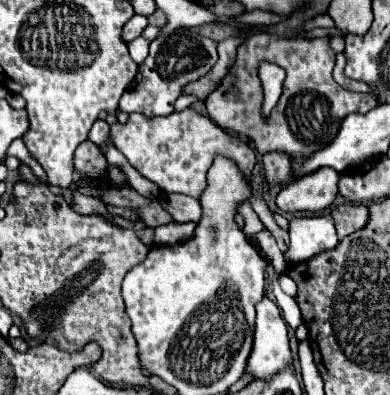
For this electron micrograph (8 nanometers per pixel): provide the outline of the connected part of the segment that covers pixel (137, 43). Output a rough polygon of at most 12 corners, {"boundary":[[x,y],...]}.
{"boundary":[[136,38],[128,44],[130,56],[140,64],[148,56],[148,40]]}

